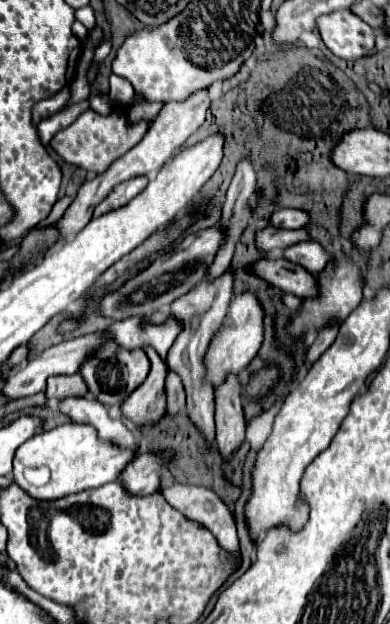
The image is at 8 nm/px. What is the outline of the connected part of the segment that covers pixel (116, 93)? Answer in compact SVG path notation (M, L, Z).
M111 74L109 82L111 82L109 98L111 98L111 100L113 100L115 104L119 104L119 106L127 106L127 104L129 104L129 102L131 102L131 100L135 98L133 86L129 86L125 78L121 78L121 76L115 76L115 74Z

